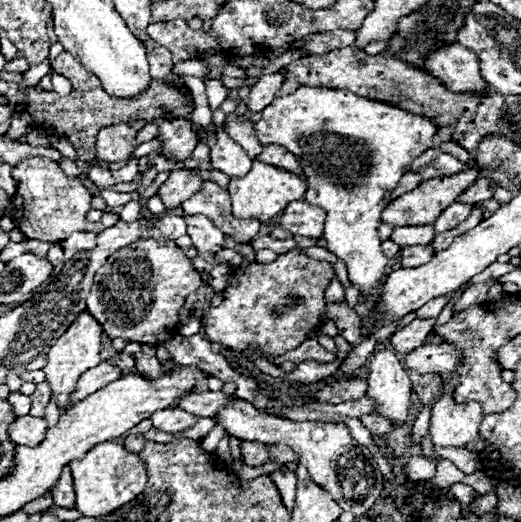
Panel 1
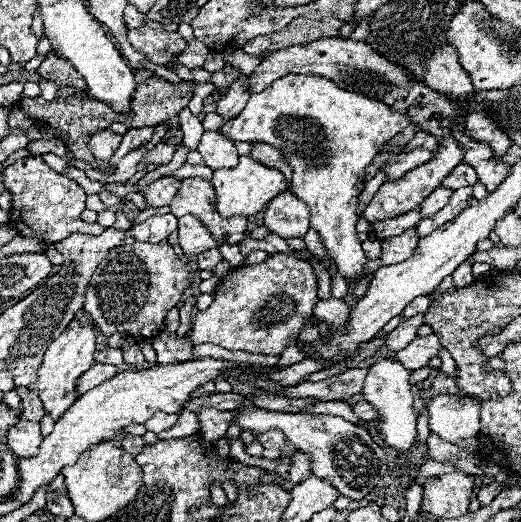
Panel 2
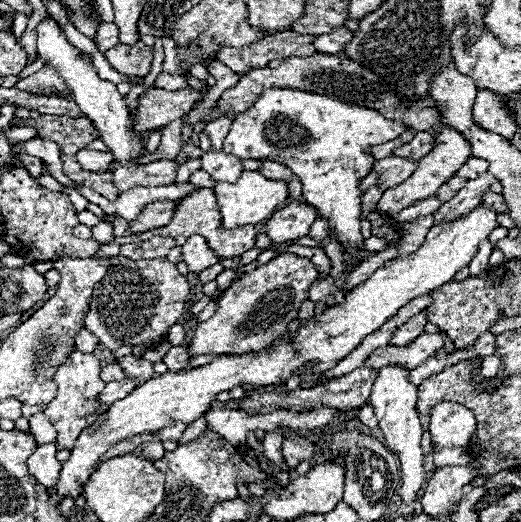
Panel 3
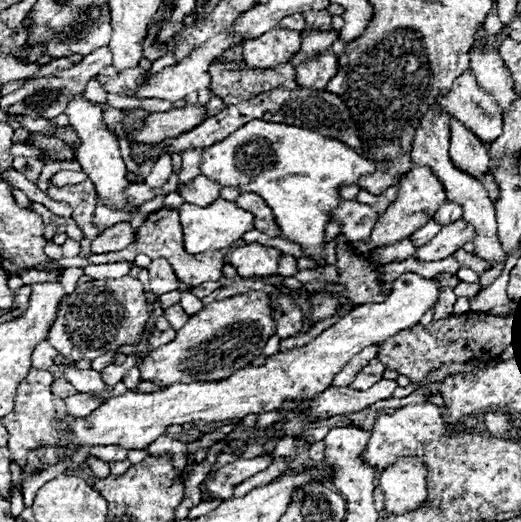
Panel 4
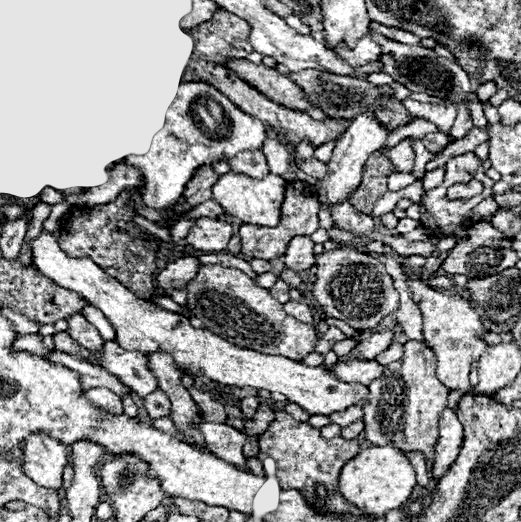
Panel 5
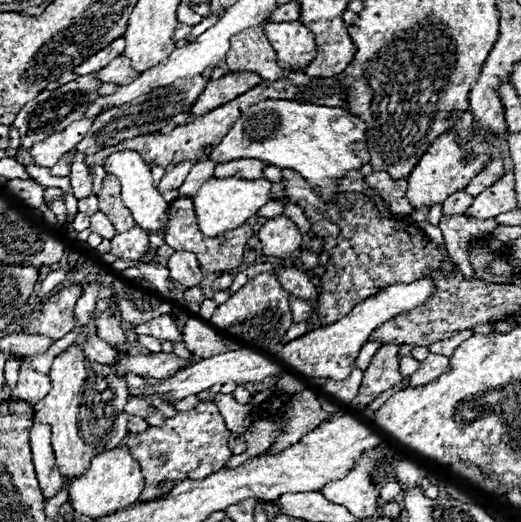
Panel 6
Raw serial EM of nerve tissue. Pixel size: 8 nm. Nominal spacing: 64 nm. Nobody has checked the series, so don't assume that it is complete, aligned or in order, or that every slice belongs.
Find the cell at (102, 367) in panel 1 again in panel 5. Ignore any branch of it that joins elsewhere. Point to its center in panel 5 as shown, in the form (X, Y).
(357, 371)

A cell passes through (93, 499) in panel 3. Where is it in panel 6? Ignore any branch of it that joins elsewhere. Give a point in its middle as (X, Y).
(110, 484)

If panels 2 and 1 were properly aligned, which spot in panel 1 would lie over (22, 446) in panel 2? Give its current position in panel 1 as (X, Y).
(29, 439)

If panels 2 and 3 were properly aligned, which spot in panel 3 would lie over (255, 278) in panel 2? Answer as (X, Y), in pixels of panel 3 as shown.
(258, 278)

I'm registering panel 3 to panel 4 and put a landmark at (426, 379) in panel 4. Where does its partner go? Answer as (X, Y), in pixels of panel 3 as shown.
(470, 334)

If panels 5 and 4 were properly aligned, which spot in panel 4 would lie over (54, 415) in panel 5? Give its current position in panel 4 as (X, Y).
(391, 453)

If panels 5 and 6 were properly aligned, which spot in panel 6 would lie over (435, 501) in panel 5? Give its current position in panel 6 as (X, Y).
(50, 515)

